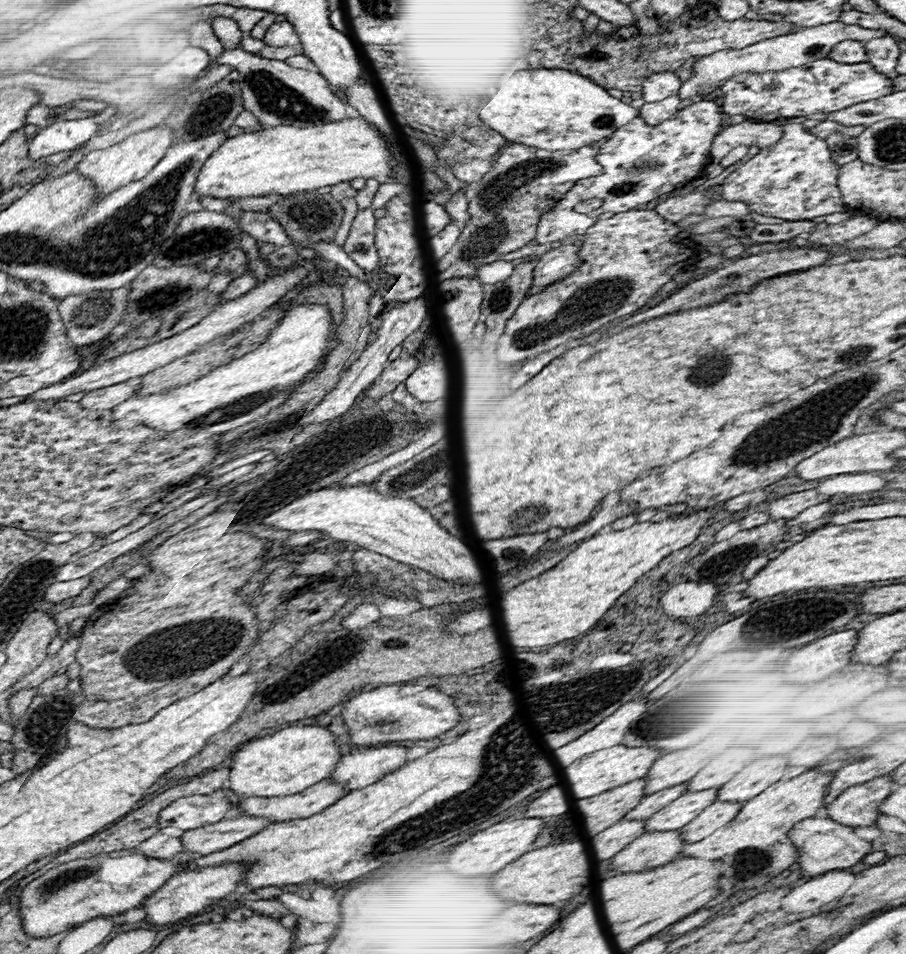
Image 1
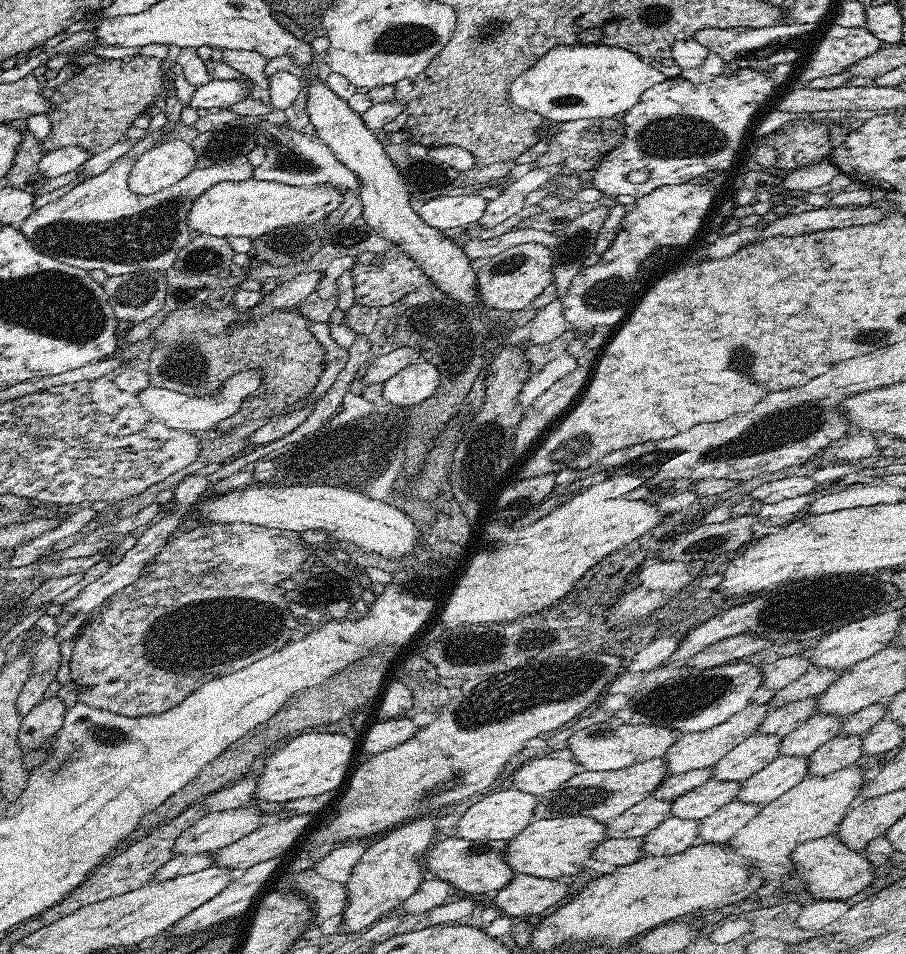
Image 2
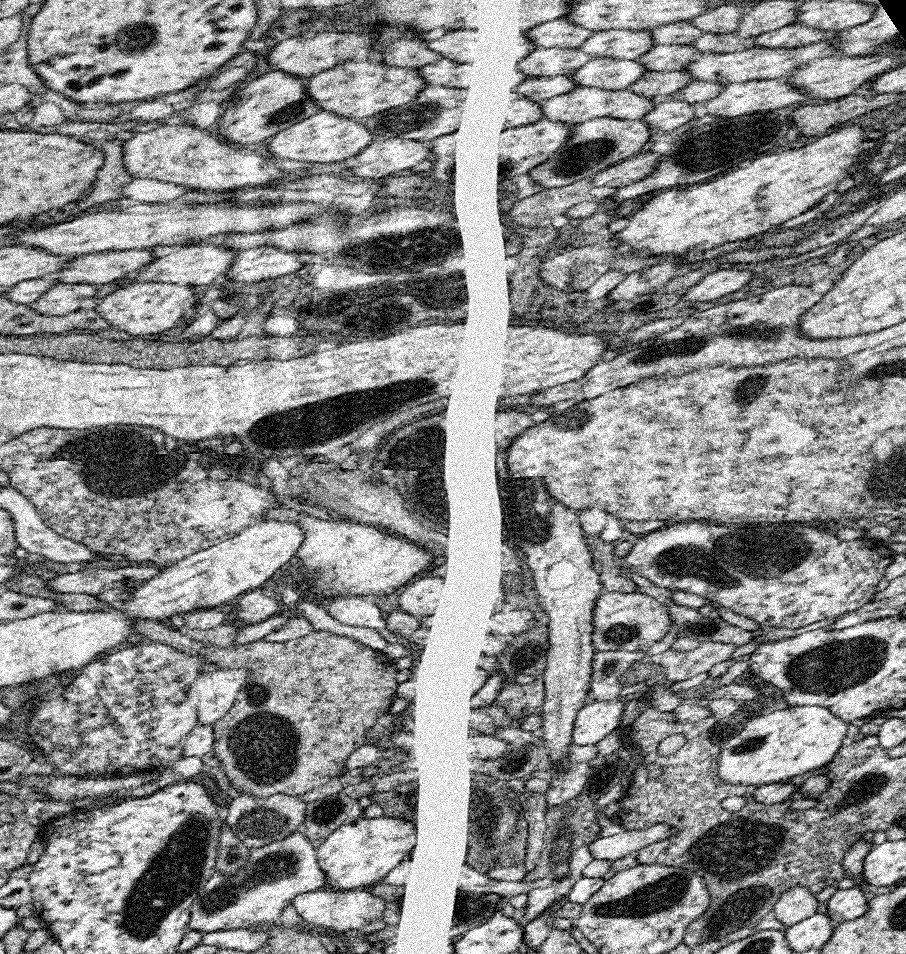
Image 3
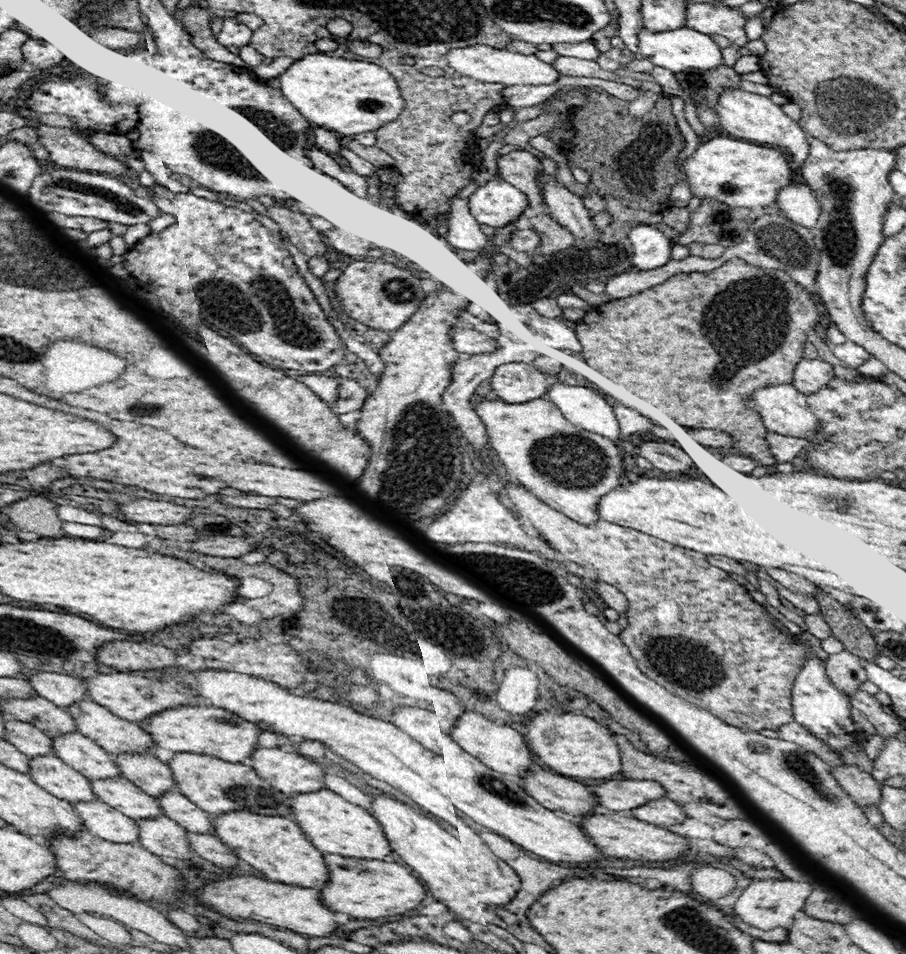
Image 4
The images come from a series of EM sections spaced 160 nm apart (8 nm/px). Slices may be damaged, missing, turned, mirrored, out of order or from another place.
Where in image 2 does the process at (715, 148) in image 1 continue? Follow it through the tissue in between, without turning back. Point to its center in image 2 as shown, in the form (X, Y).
(851, 98)

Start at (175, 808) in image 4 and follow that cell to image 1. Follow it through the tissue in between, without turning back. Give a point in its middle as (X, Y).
(610, 840)

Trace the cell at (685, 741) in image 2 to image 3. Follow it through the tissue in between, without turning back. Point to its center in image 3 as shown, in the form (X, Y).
(582, 104)

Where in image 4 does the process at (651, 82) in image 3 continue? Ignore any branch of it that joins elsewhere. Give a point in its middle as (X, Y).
(43, 715)

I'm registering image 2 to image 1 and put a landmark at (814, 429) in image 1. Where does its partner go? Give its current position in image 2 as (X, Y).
(810, 418)

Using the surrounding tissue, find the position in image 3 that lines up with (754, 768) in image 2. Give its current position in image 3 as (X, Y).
(584, 67)

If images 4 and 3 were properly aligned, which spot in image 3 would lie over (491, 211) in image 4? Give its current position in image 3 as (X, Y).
(584, 715)

